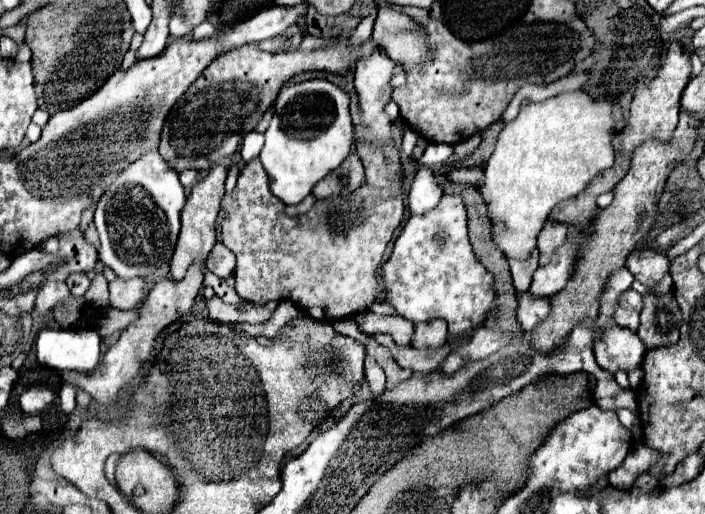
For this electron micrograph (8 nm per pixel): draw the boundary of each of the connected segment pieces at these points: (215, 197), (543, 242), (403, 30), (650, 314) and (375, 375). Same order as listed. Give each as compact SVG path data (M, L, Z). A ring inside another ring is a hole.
M214 166L206 178L202 182L198 182L190 194L188 194L188 200L180 212L180 218L182 218L182 228L180 228L180 236L178 236L178 244L176 244L176 250L174 250L174 256L170 260L170 276L174 280L182 280L186 276L186 270L188 266L194 262L194 260L200 260L200 258L206 258L212 250L212 246L216 244L216 230L214 230L214 222L216 222L216 216L218 216L218 210L220 210L220 200L224 196L224 180L226 180L226 174L228 170L224 166Z
M546 222L546 226L542 228L542 232L538 234L538 250L540 250L540 266L548 264L552 252L562 246L562 242L566 240L566 232L568 226L564 222Z
M380 6L372 38L396 64L412 66L418 64L428 50L426 36L422 36L416 26L418 24L406 14Z
M674 294L644 296L644 310L640 316L638 336L648 350L676 344L680 336L682 312Z
M372 364L372 366L368 366L366 368L366 380L368 380L368 384L370 384L370 390L372 390L372 394L374 396L380 396L380 388L384 386L384 370L380 368L380 366L376 366L376 364Z

